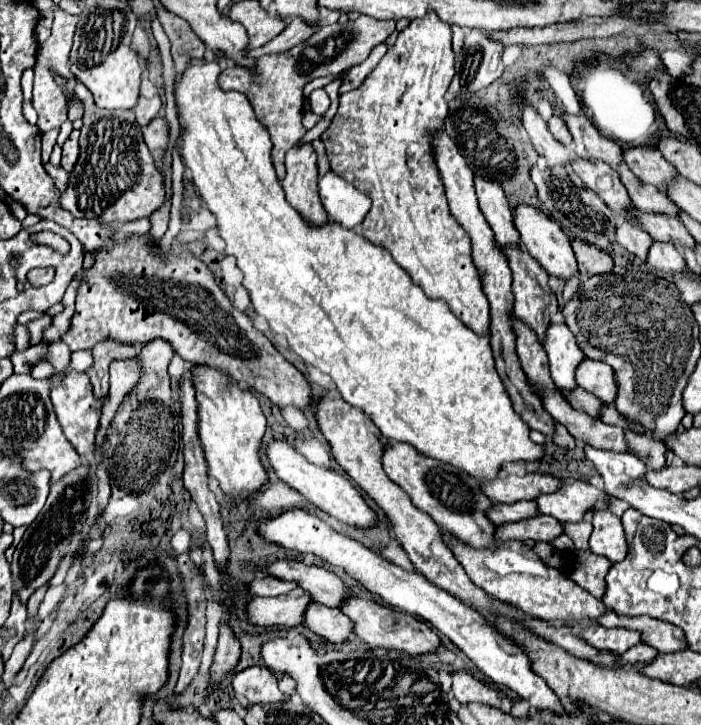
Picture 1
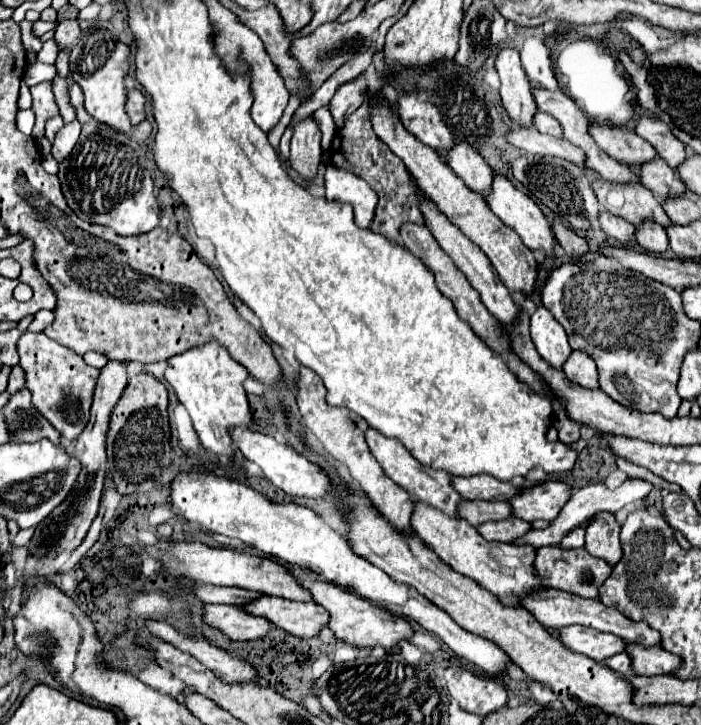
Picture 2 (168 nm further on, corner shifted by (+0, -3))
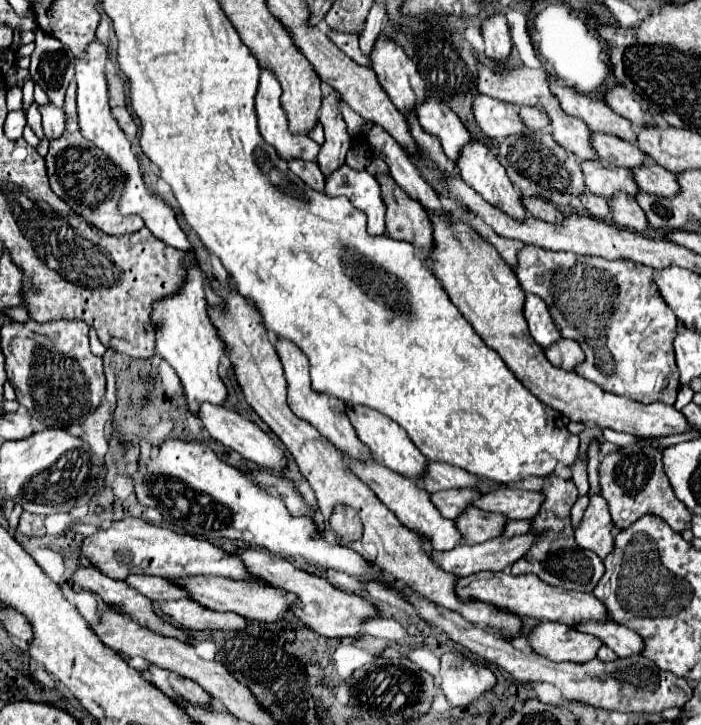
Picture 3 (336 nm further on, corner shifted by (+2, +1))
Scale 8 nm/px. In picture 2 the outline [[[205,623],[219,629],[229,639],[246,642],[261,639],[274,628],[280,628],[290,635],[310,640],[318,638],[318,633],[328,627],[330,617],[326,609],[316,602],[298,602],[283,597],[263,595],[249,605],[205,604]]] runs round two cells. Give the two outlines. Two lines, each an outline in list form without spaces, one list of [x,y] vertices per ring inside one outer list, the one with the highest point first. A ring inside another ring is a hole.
[[[263,595],[245,608],[250,614],[270,621],[275,628],[306,640],[318,638],[318,633],[328,627],[330,621],[326,609],[316,602],[298,602],[271,595]]]
[[[205,604],[203,608],[205,623],[219,629],[233,641],[261,639],[275,628],[270,621],[250,614],[242,605]]]

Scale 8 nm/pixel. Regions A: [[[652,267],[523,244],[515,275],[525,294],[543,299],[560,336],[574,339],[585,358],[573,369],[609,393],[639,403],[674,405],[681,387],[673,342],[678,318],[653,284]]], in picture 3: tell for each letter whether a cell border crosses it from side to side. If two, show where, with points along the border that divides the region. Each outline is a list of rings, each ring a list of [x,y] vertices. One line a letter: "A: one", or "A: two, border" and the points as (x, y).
A: one

